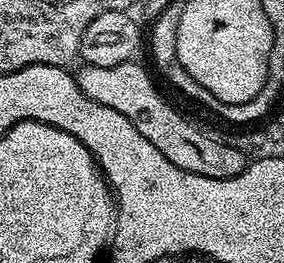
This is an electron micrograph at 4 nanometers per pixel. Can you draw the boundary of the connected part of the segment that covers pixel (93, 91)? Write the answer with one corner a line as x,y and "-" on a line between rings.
135,60
126,63
118,63
114,67
94,67
93,65
81,64
80,70
75,70
74,76
78,87
82,87
82,95
87,95
89,99
94,99
94,103
102,103
102,107
110,107
110,111
118,111
118,115
126,115
138,131
174,167
182,167
182,171
190,171
194,175
206,175
210,179
230,179
244,170
246,155
238,151
227,140
211,137
208,133
203,133
196,125
191,125
162,94
156,90
156,85
152,82
152,77
143,69
136,65

